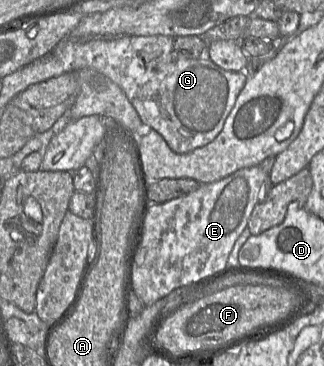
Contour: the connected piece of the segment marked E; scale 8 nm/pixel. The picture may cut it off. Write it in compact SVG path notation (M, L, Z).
M257 165L257 166L251 166L251 167L239 169L236 172L232 173L231 175L218 181L200 184L196 190L184 196L172 199L164 203L151 204L144 221L144 231L143 231L142 240L136 253L134 254L133 264L131 266L132 290L134 290L137 296L143 302L143 304L145 306L152 305L158 300L165 298L171 292L173 292L178 288L190 286L190 285L196 285L198 283L206 283L208 279L209 280L217 279L223 277L228 272L230 272L229 267L227 265L228 265L228 258L233 249L233 246L237 238L247 227L248 220L251 216L253 209L258 203L264 200L267 191L271 188L272 185L273 184L270 181L269 174L266 173L261 168L260 165Z

